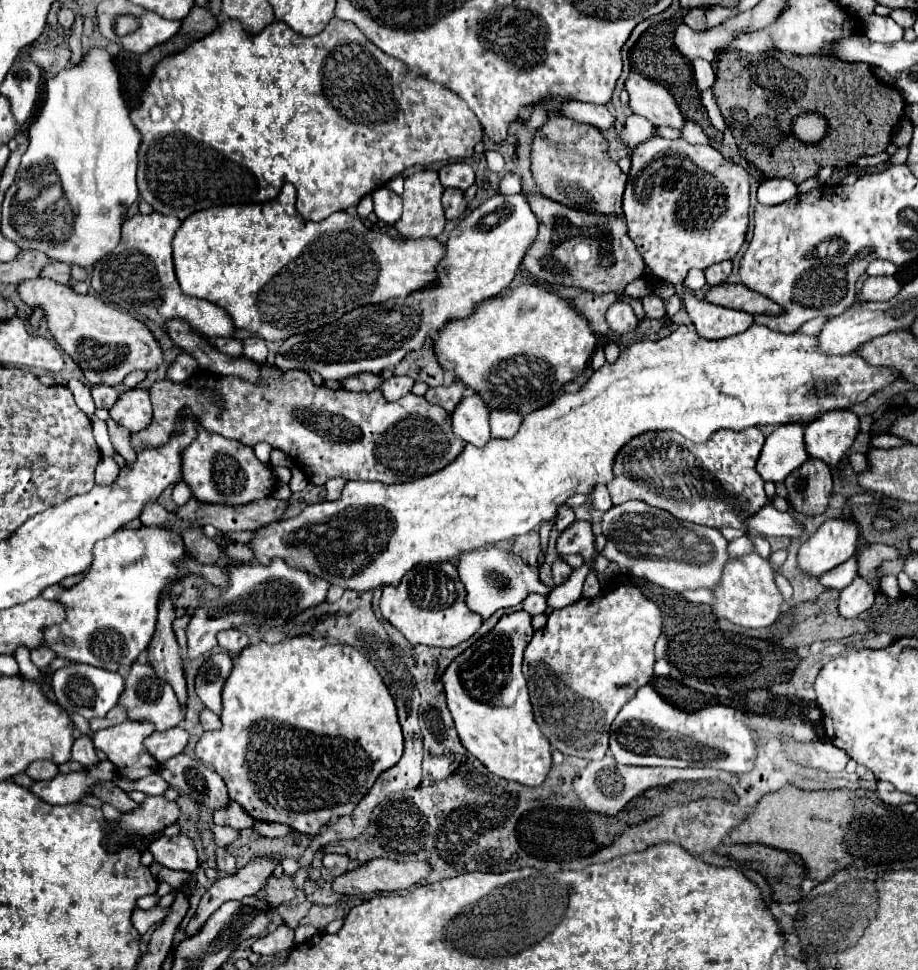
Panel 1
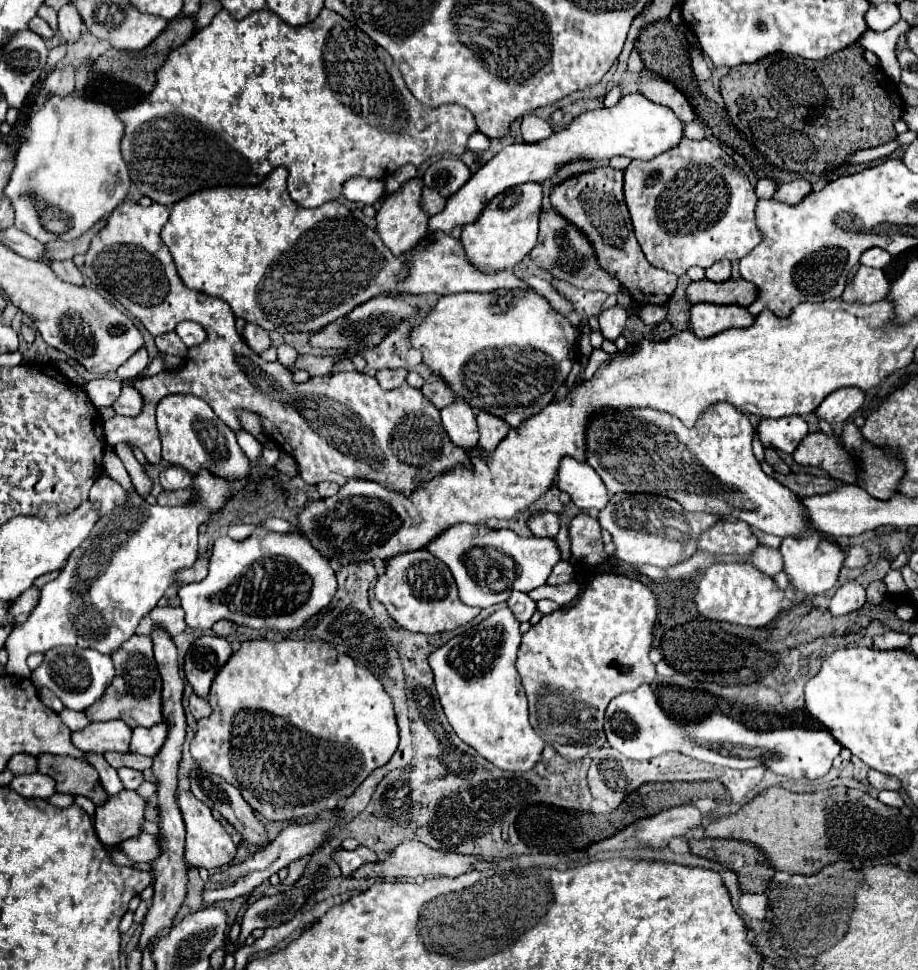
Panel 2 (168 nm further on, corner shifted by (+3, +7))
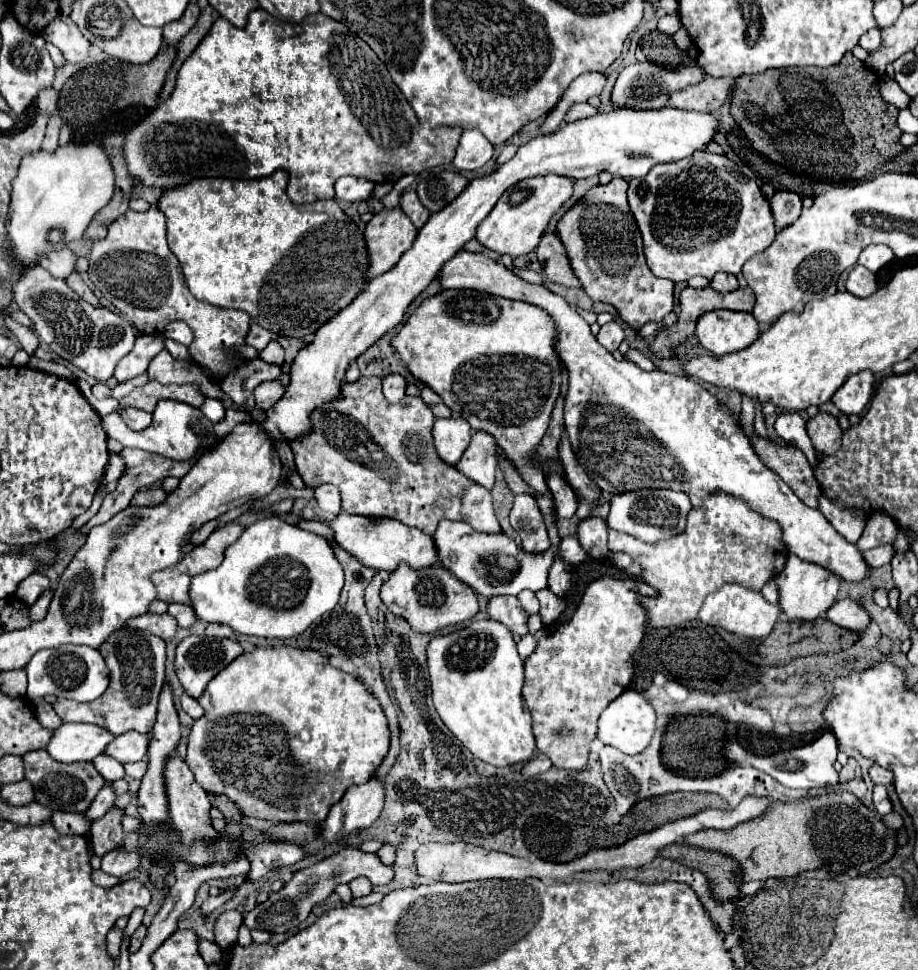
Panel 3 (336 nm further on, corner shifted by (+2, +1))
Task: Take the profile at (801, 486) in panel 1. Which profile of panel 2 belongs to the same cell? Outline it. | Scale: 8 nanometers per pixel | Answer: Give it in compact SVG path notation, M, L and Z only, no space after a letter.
M824 433L806 435L792 457L798 465L820 467L842 483L856 484L857 482L856 466L848 451L844 451L832 437Z

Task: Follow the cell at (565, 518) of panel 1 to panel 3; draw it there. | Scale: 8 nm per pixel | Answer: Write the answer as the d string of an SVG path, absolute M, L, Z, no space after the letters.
M517 495L511 509L511 525L523 541L525 553L543 553L549 549L547 527L537 501L531 495Z

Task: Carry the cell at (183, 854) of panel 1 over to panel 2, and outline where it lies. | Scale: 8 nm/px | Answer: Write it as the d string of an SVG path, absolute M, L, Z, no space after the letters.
M140 833L140 835L124 841L120 845L120 849L136 863L140 863L140 861L152 863L152 859L156 859L156 855L160 855L160 847L156 847L156 835L148 835L148 833Z

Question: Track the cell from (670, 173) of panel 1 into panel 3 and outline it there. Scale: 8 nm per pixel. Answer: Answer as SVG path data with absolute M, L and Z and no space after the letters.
M697 151L675 163L655 165L645 177L631 179L629 207L643 235L649 269L657 277L671 281L687 281L695 275L711 279L719 271L739 275L745 261L755 253L765 251L775 239L771 207L755 179L747 179L739 173L737 165L725 155L713 155L707 151Z

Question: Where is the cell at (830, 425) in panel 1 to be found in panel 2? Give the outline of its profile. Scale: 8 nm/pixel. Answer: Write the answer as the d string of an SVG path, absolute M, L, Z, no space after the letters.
M840 389L834 391L832 395L828 395L828 399L824 399L820 403L820 407L814 411L816 419L820 421L828 421L830 425L838 425L838 423L846 423L854 417L854 413L862 407L864 403L864 391L860 389Z

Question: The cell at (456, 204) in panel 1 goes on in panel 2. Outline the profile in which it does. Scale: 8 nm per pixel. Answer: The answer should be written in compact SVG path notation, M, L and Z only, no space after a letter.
M424 187L424 191L422 191L422 207L424 207L424 211L428 215L436 215L436 213L444 211L446 199L438 191L432 191L430 187Z

